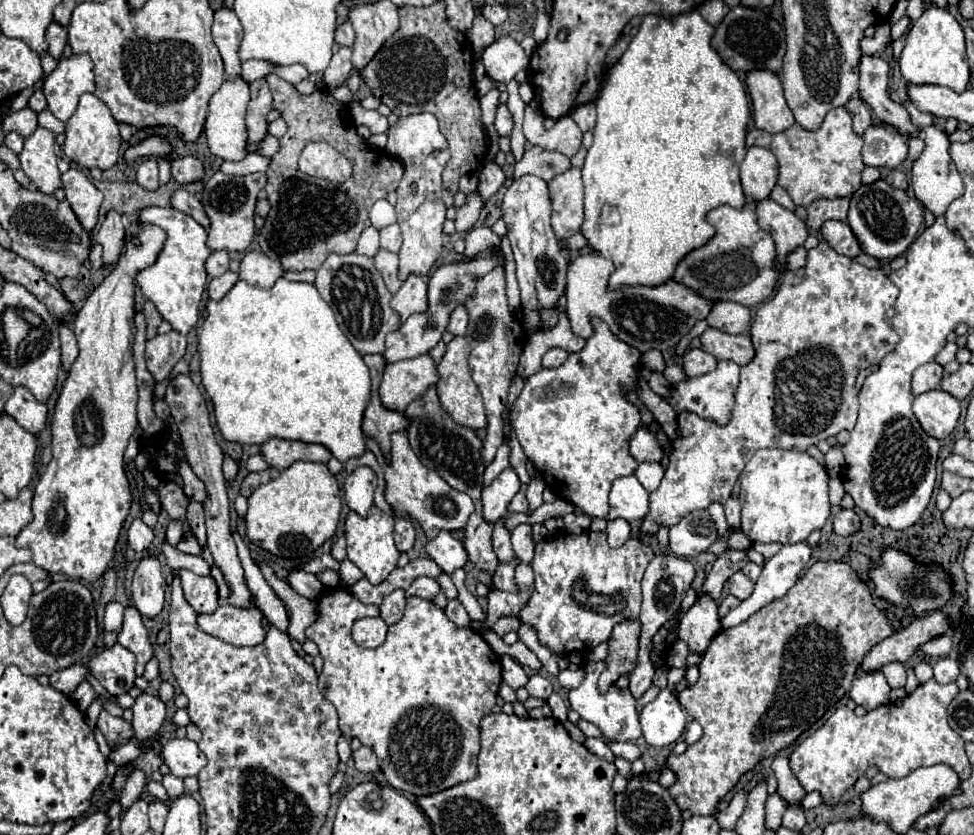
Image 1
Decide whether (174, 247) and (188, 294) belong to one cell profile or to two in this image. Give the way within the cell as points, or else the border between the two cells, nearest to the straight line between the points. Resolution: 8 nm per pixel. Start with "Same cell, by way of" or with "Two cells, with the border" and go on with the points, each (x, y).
Same cell, by way of (183, 271)

